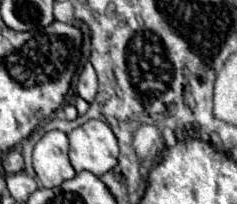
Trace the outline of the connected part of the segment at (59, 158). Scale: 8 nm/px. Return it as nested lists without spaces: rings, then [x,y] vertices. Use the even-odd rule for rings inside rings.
[[[50,130],[38,140],[32,160],[38,182],[44,188],[54,188],[76,174],[68,160],[68,136],[60,130]]]

